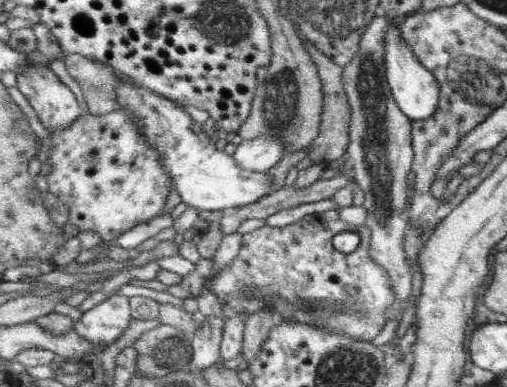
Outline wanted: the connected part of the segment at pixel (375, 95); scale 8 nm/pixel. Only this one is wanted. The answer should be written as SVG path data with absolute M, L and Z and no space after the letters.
M375 16L372 22L361 36L358 45L358 54L354 56L352 61L343 68L342 81L344 93L348 98L351 107L351 121L349 125L349 144L347 147L347 155L349 163L354 169L354 179L358 183L358 187L364 192L365 201L364 209L367 211L365 225L370 228L372 234L370 236L370 257L375 261L376 265L382 267L382 271L386 273L386 277L390 278L391 290L395 295L395 302L387 311L387 321L390 319L401 319L400 308L403 299L410 297L412 293L412 267L407 265L407 253L404 251L404 234L409 224L409 204L408 199L408 174L411 173L411 165L413 162L412 147L412 121L402 113L398 104L392 97L390 86L386 77L386 42L385 37L388 33L388 19L385 16Z

